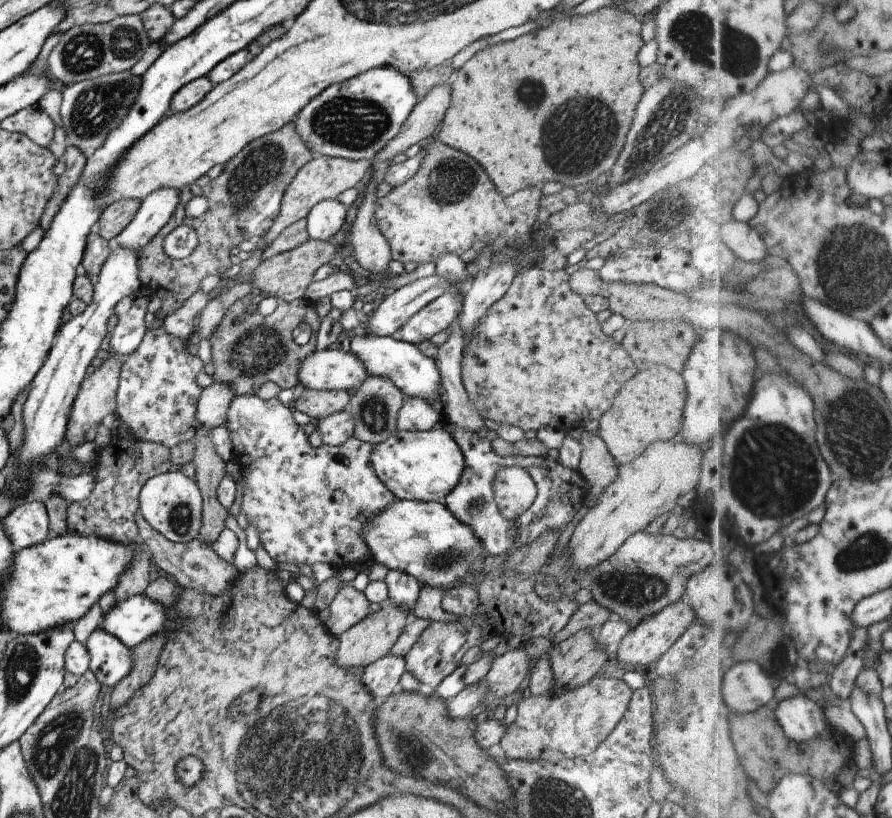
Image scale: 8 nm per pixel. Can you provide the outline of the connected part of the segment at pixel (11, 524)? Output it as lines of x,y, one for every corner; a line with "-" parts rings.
27,502
18,506
2,522
15,551
44,542
50,530
49,523
43,502

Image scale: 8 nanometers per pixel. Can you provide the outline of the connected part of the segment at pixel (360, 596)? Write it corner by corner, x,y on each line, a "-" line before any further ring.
342,584
329,606
330,618
325,623
326,628
339,637
343,632
358,624
367,614
370,603
362,591
351,584

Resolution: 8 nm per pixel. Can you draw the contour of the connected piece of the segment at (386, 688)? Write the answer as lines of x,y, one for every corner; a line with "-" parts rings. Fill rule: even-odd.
388,654
364,668
362,684
373,697
388,698
399,690
398,682
405,671
405,657

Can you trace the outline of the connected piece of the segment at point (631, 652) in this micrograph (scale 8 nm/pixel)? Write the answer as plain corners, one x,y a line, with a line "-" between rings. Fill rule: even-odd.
682,600
668,604
660,612
642,620
636,628
630,629
626,636
622,637
618,645
617,658
628,664
636,664
636,666
644,666
644,664
658,661
660,656
690,628
695,616
696,612

